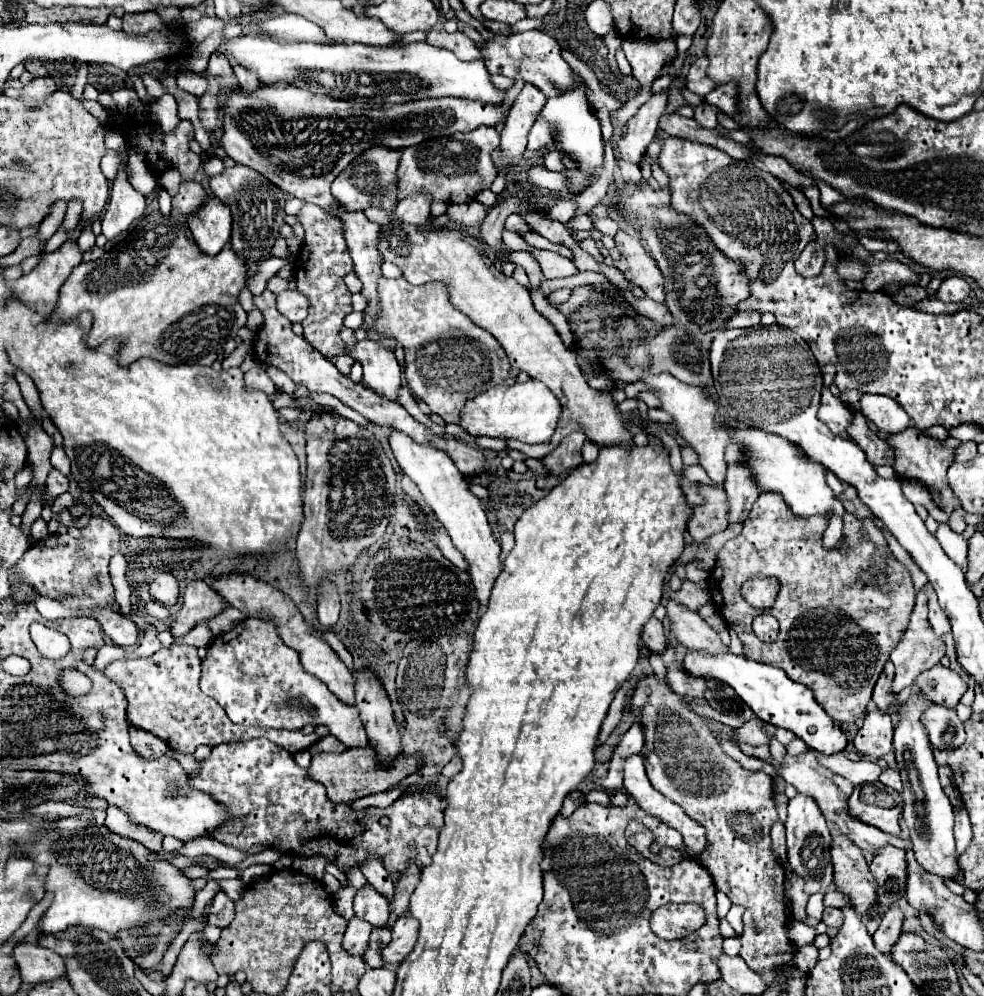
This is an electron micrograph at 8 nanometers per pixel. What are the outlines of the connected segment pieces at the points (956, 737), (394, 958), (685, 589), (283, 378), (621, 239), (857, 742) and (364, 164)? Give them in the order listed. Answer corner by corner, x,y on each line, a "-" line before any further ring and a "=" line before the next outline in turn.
932,706
922,714
922,722
930,734
930,742
938,750
952,750
964,744
964,724
958,720
956,710
=
402,916
396,920
396,924
392,926
392,940
390,944
386,944
386,948
382,948
380,956
386,964
396,966
398,960
402,960
416,944
418,938
418,922
410,916
=
684,580
682,588
677,592
669,588
669,582
666,582
665,585
670,590
670,598
676,602
684,602
684,606
690,606
690,610
698,610
700,606
704,606
710,600
710,592
696,582
=
266,366
266,372
268,372
268,376
274,380
274,384
278,386
278,390
280,392
294,392
294,382
282,372
282,370
278,370
278,368
270,368
270,366
=
618,230
614,240
616,240
616,248
622,254
622,258
616,262
616,266
622,270
626,280
630,284
640,286
644,290
644,294
648,298
652,298
654,302
664,304
666,292
664,292
662,272
658,270
656,262
646,252
644,244
638,244
638,238
634,238
632,234
626,234
622,230
=
880,710
866,714
862,728
854,736
854,746
862,756
872,760
884,758
892,750
892,720
=
374,146
362,152
358,158
352,160
352,164
346,166
338,174
338,178
332,182
332,194
340,202
340,206
346,212
358,212
370,206
392,210
396,206
396,168
398,168
400,152
394,152
392,148

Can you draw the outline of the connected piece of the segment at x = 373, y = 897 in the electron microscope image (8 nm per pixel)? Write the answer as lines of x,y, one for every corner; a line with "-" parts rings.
364,884
354,898
354,912
372,926
386,926
388,922
388,898
374,886

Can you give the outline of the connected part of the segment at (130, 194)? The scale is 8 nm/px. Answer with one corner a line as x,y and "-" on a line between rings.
122,168
113,182
108,210
102,218
102,234
114,240
126,232
146,210
146,198
128,184
128,168

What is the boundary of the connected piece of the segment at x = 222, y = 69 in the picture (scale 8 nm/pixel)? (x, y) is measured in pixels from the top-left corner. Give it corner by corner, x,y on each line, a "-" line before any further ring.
213,53
209,59
208,68
201,76
207,78
210,76
230,76
232,74
232,66
227,58
220,54

